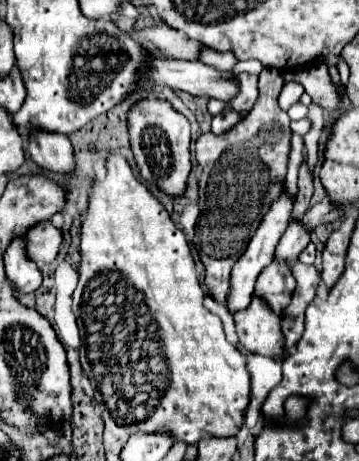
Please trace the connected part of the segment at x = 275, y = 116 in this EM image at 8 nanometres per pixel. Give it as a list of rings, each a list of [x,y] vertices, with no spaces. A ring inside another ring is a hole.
[[[264,68],[260,72],[260,98],[248,116],[222,136],[210,132],[196,140],[196,160],[202,166],[202,182],[194,246],[206,268],[206,292],[224,304],[234,262],[246,250],[270,204],[278,200],[284,190],[292,130],[288,114],[278,106],[282,86],[284,70]]]

